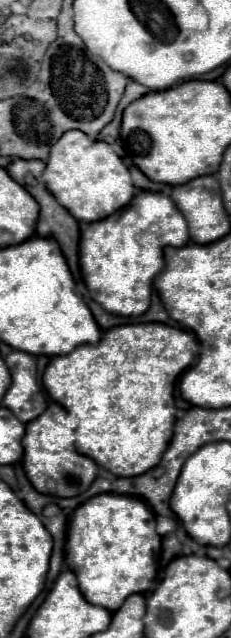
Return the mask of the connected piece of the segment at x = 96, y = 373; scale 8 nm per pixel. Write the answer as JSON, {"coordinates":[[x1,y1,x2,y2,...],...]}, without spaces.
{"coordinates":[[131,323,107,329,97,345,81,345,69,355,59,355,49,361,43,373,49,405,57,403,65,407,67,425,75,433,75,449,97,463,97,477,137,477,159,463,173,435,173,389,200,352,200,343,189,331,163,323]]}

